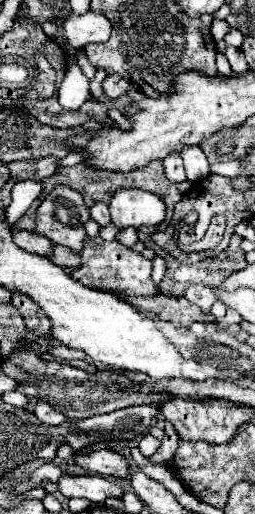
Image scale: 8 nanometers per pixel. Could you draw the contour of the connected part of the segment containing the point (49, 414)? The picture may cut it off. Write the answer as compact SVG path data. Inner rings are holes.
M38 400L38 402L36 402L34 414L36 414L42 422L46 422L46 424L50 424L50 426L60 424L62 420L66 420L66 416L64 416L62 412L56 412L56 410L54 410L48 402L44 402L44 400Z

